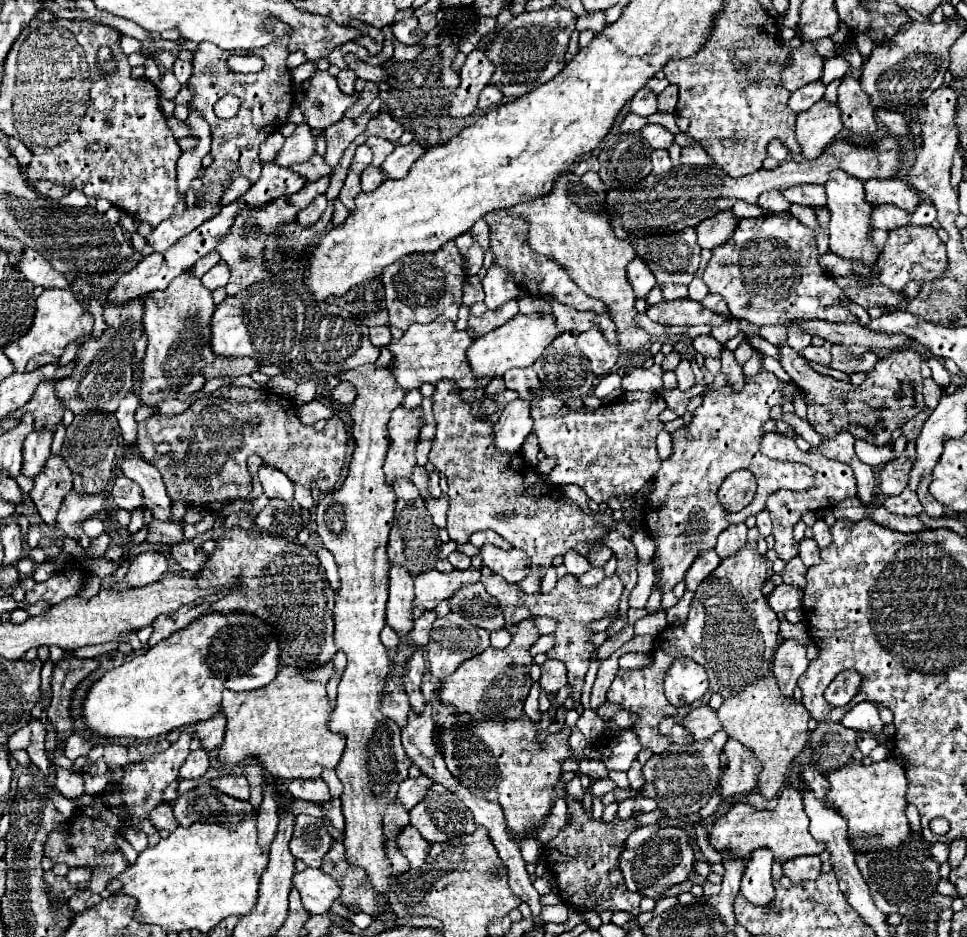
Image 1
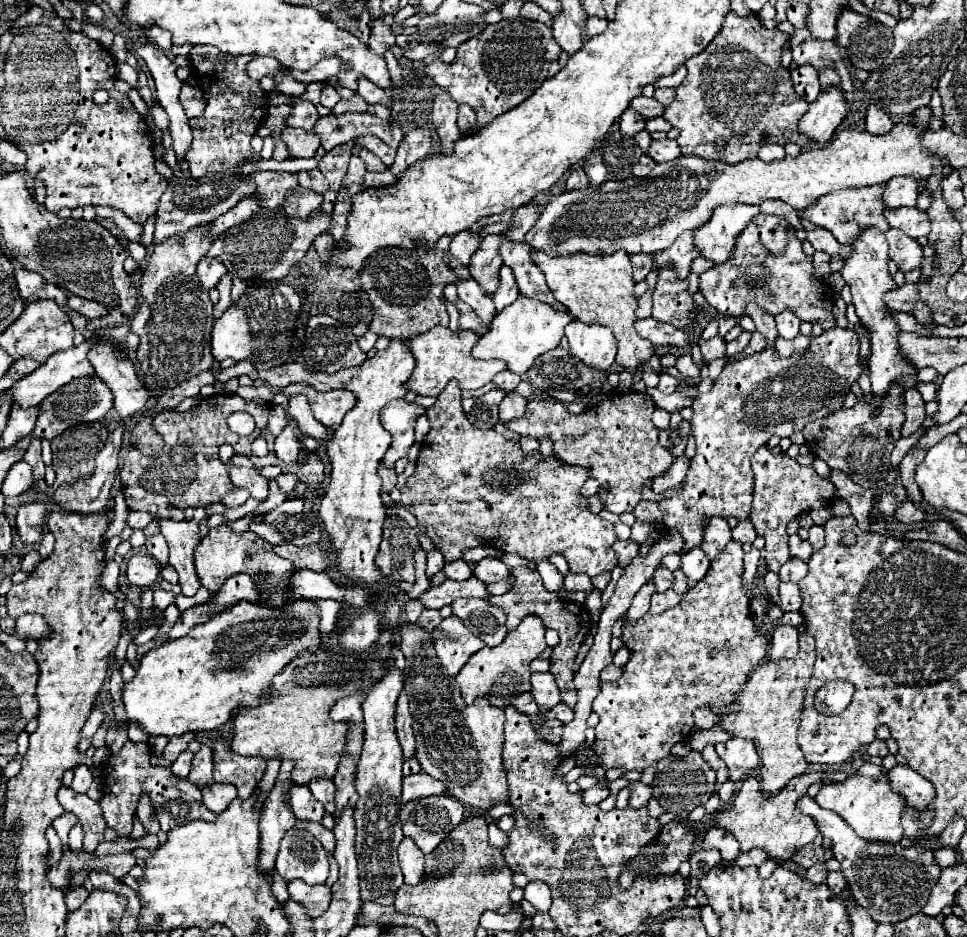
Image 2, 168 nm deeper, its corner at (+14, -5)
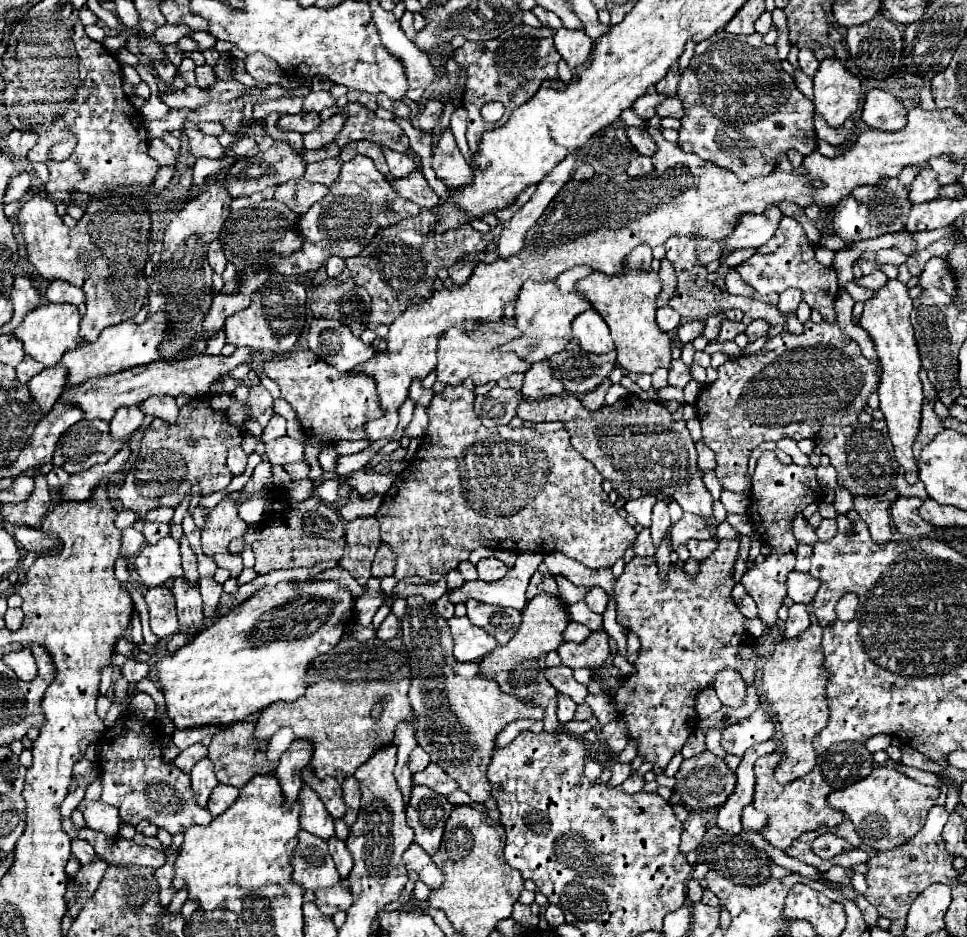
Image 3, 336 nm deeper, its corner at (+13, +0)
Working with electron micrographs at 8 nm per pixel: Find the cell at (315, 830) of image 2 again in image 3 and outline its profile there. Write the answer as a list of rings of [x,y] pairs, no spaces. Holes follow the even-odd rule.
[[[333,836],[333,838],[327,840],[327,844],[329,844],[329,854],[331,854],[333,860],[335,860],[335,866],[337,866],[339,876],[341,876],[341,878],[347,878],[349,872],[351,872],[351,868],[353,868],[353,858],[351,858],[351,854],[349,854],[345,842]]]

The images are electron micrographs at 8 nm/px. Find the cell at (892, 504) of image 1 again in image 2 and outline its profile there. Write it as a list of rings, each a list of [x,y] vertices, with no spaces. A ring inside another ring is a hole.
[[[910,501],[902,503],[900,509],[898,509],[898,513],[896,513],[896,521],[904,523],[904,525],[922,523],[922,521],[926,521],[926,519],[928,519],[926,509],[920,509],[918,505],[914,505],[914,503],[910,503]]]

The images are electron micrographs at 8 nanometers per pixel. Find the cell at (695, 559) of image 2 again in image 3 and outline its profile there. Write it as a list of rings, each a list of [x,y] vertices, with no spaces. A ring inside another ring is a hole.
[[[691,540],[691,542],[687,542],[687,548],[689,548],[693,560],[705,562],[717,550],[717,540],[705,540],[705,542]]]

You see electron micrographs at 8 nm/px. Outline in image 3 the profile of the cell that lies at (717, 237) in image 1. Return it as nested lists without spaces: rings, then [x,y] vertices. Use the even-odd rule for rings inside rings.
[[[769,206],[763,214],[743,214],[739,216],[731,234],[723,238],[727,250],[735,252],[741,248],[759,248],[775,234],[775,226],[779,224],[781,210],[777,206]]]

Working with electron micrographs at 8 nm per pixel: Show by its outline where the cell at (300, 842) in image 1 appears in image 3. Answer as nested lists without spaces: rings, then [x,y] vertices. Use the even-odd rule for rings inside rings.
[[[301,830],[297,834],[299,842],[295,846],[295,852],[291,856],[291,880],[293,884],[315,890],[319,886],[327,888],[339,882],[339,874],[335,868],[335,862],[327,850],[327,842],[319,836],[307,834]]]

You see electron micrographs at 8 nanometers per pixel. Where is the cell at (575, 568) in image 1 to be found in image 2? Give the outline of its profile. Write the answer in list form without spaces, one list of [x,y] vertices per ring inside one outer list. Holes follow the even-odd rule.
[[[568,573],[564,585],[566,585],[568,591],[582,591],[582,593],[586,593],[586,597],[594,591],[594,585],[592,585],[590,577],[582,575],[582,573]]]

